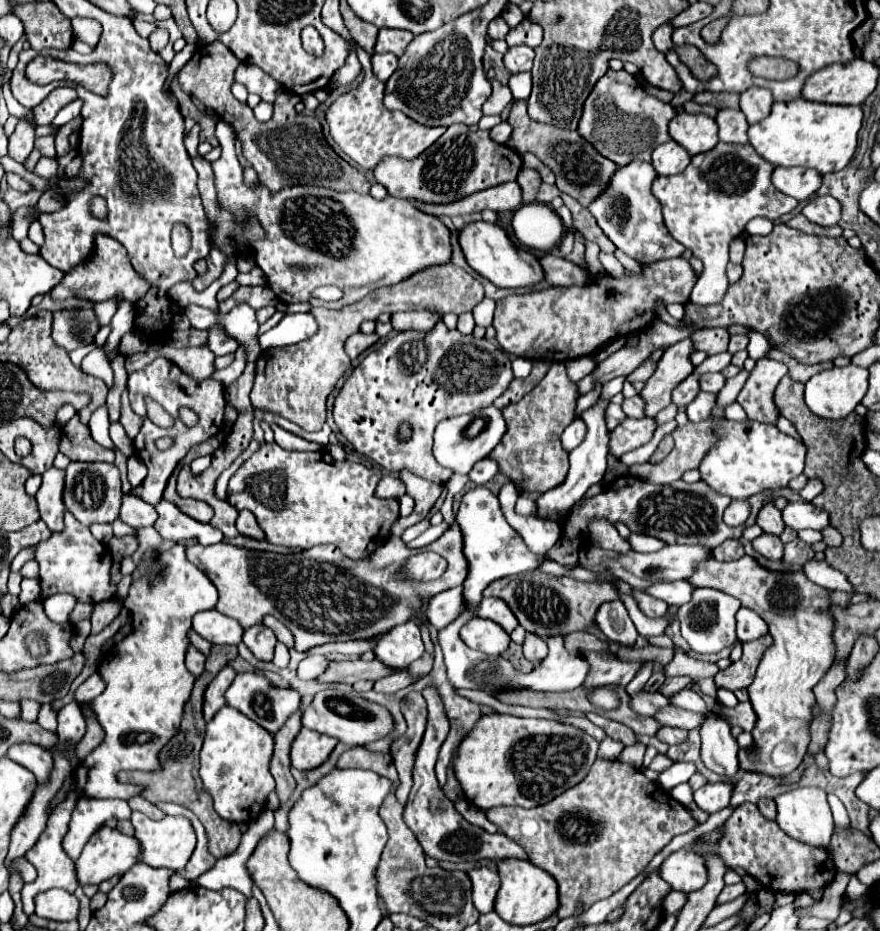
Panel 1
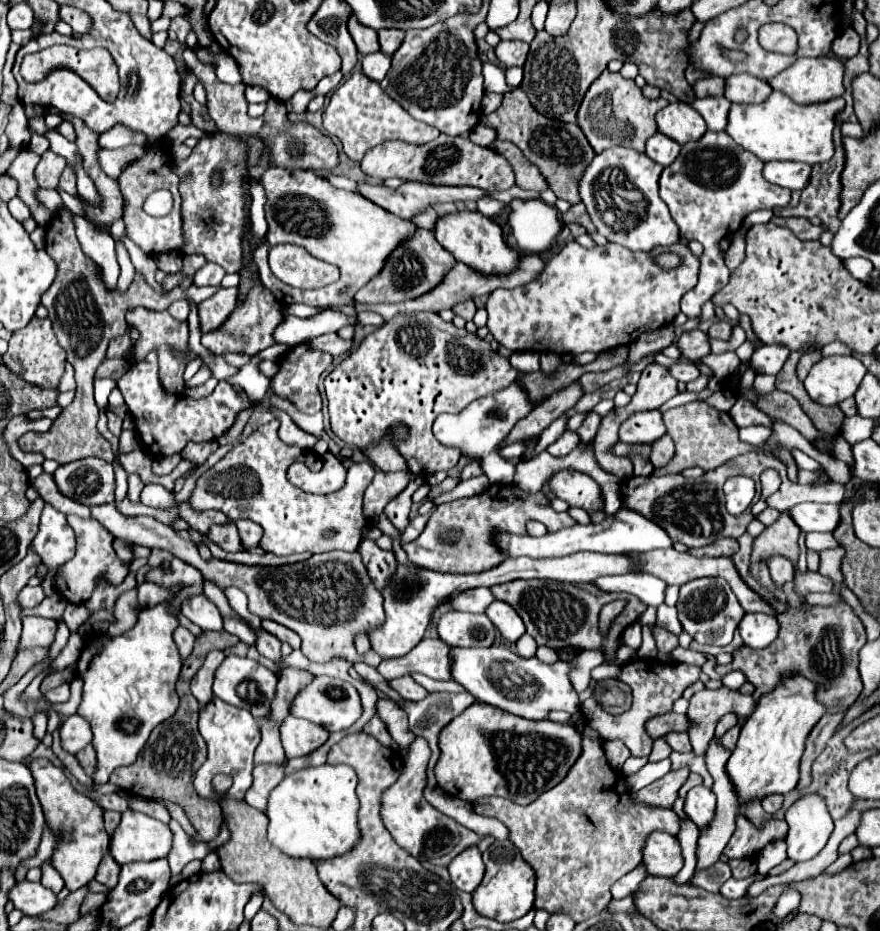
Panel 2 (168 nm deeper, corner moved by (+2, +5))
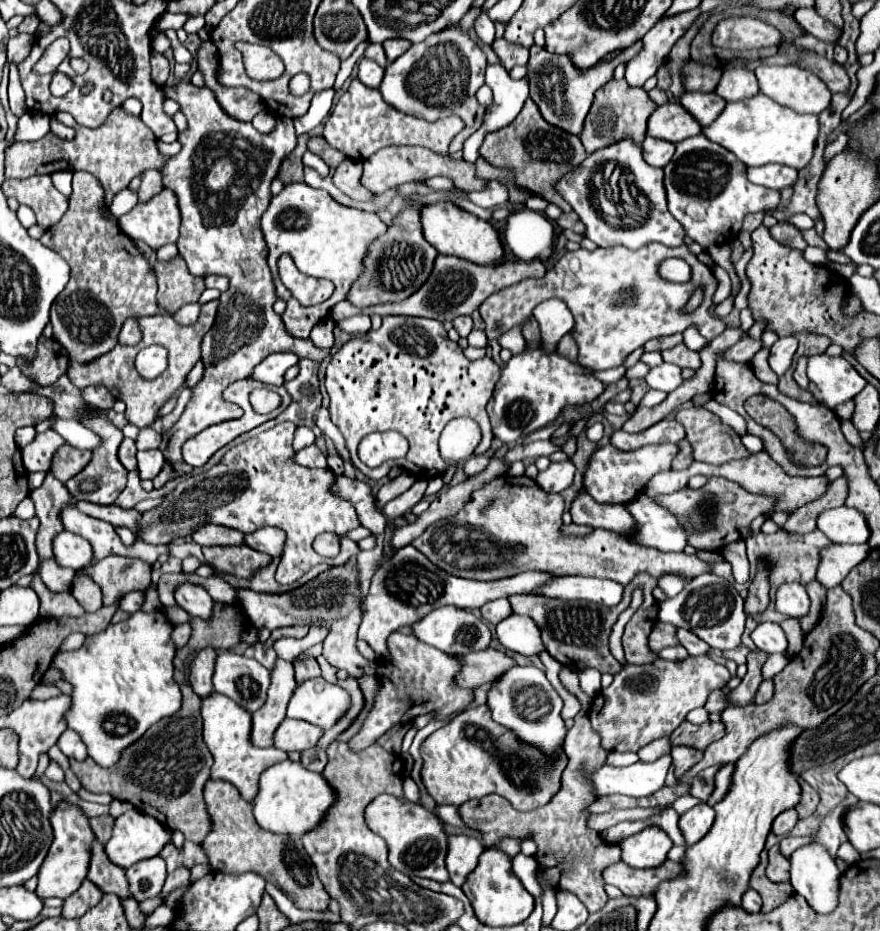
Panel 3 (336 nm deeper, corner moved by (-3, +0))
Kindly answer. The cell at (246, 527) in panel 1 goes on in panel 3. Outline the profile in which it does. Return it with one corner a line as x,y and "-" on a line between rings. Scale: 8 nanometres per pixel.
262,528
246,536
246,544
258,552
270,556
282,556
282,546
286,542
286,532
278,528

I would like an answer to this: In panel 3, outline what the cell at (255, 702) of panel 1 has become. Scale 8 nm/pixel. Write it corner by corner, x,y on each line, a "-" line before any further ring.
220,652
214,670
214,690
226,694
248,712
256,712
266,702
270,670
258,660
234,652

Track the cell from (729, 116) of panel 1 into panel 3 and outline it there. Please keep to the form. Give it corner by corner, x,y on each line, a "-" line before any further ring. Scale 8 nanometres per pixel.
684,92
680,96
680,104
698,120
700,126
708,126
716,120
716,116
724,110
726,102
714,92
714,94
694,94

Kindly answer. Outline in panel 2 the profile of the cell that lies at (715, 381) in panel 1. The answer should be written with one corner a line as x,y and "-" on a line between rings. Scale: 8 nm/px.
673,365
669,371
677,381
683,381
683,383
695,381
699,377
699,369
695,365

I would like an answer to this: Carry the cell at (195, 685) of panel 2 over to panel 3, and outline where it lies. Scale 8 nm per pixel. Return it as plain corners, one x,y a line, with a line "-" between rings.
204,648
198,652
190,666
190,684
192,690
200,696
206,698
212,694
212,674
214,674
214,662
216,662
216,650
214,648

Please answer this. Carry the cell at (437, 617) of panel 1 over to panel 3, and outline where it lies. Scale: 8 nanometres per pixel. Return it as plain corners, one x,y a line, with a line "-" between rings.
498,598
498,600
492,600
492,602
486,602
482,606
482,616
488,624
496,626
498,622
502,622
504,618
508,618
512,614
512,608
510,608
510,602
508,598

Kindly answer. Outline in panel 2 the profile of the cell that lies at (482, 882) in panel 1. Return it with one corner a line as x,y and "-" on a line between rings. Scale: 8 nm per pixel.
471,847
465,849
465,853
457,855
449,865
449,873
457,889
473,893
473,889
477,889
477,885
481,885
485,877
485,863
481,859
479,849

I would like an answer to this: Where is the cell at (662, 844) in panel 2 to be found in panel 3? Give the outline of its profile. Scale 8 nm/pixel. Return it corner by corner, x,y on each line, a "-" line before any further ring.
646,828
618,842
622,860
632,868
654,868
666,860
672,840
660,828

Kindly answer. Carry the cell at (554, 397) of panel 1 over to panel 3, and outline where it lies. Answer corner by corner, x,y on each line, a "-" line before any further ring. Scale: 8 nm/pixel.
578,494
570,508
572,520
590,528
604,528
620,536
630,538
634,534
634,516
628,514
624,506
616,504
598,504
590,494

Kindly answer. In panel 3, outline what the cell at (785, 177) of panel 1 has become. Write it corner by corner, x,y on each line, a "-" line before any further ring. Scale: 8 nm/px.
766,164
758,168
748,168
748,180
772,190
790,188
798,178
798,170
782,164

